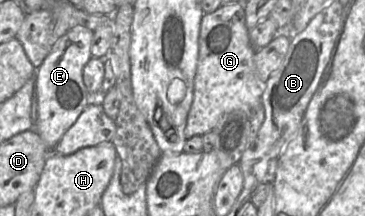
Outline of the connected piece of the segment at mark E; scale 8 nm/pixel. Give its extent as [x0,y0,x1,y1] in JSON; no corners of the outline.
[33,28,102,150]

